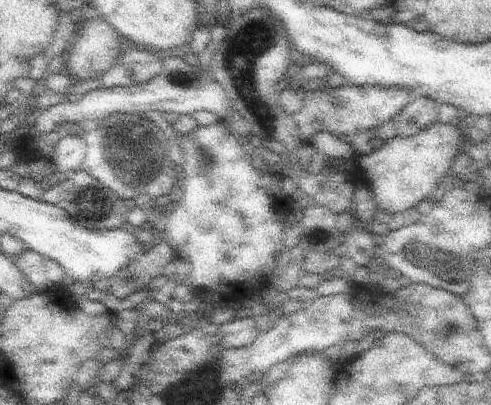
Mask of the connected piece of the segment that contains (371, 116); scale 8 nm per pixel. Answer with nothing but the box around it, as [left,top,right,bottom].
[293,84,417,144]

